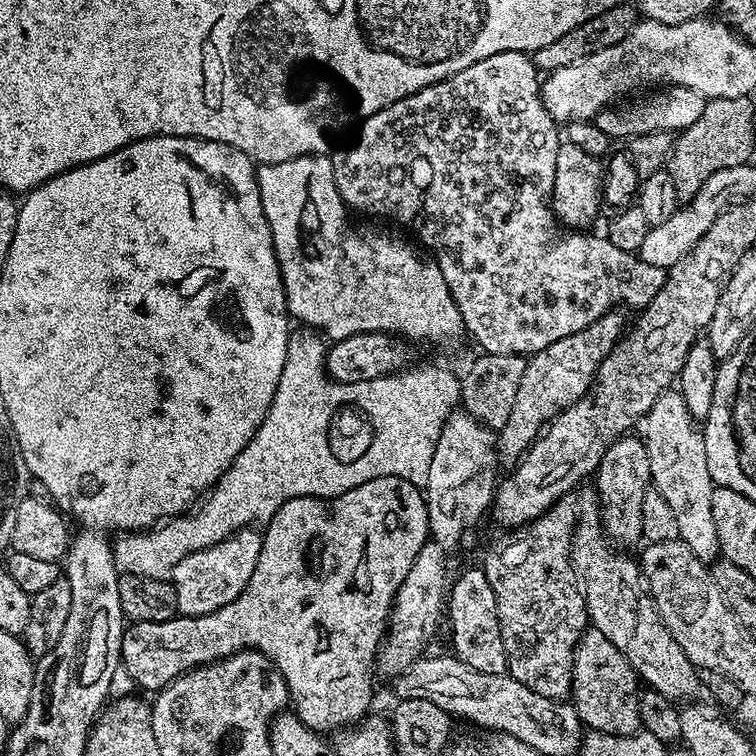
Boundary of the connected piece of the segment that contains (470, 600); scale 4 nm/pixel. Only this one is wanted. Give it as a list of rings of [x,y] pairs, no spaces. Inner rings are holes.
[[[483,567],[468,568],[456,582],[451,583],[450,599],[446,606],[452,618],[452,648],[462,663],[468,663],[484,674],[504,674],[508,671],[507,650],[499,626],[498,602]]]

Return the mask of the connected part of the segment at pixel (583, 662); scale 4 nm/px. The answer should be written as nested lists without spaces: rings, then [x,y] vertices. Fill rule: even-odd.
[[[589,627],[581,636],[572,672],[574,712],[589,724],[589,729],[614,736],[631,736],[641,731],[640,700],[636,697],[637,669],[622,649],[608,641],[596,627]]]

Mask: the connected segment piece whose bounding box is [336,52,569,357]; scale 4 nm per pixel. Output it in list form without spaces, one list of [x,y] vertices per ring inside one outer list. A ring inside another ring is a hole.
[[[499,52],[490,54],[490,58],[482,58],[482,62],[474,62],[474,66],[466,66],[466,70],[456,72],[439,80],[437,84],[426,86],[414,94],[401,100],[395,100],[390,106],[378,110],[373,116],[363,117],[360,133],[356,141],[344,152],[344,157],[336,164],[336,185],[340,188],[340,196],[353,213],[365,212],[368,216],[385,216],[388,220],[397,220],[408,228],[413,228],[420,235],[419,243],[430,250],[436,265],[442,270],[446,278],[446,286],[460,307],[460,319],[463,327],[472,331],[472,336],[481,344],[487,355],[506,354],[507,356],[527,357],[536,353],[551,343],[558,342],[568,333],[568,324],[564,320],[556,320],[556,308],[548,308],[548,300],[544,300],[544,292],[540,292],[540,272],[544,268],[541,264],[541,247],[543,230],[551,229],[554,224],[554,213],[550,207],[550,197],[554,178],[556,177],[556,163],[558,150],[562,143],[562,132],[556,129],[550,113],[544,109],[540,101],[540,80],[536,64],[531,55],[526,52]],[[466,236],[468,250],[460,240],[453,238]]]

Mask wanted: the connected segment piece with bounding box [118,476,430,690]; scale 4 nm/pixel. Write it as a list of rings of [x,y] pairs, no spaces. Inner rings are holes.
[[[380,476],[376,480],[366,481],[365,484],[332,499],[321,499],[318,496],[296,497],[286,502],[281,509],[274,514],[271,521],[266,524],[262,532],[262,550],[258,554],[258,566],[254,566],[254,574],[250,574],[250,582],[222,610],[214,610],[205,616],[181,616],[179,614],[171,620],[162,622],[132,622],[125,627],[124,641],[118,645],[122,664],[132,671],[132,676],[144,688],[159,690],[167,686],[172,680],[177,680],[185,672],[191,672],[193,668],[203,668],[206,664],[214,664],[217,660],[225,660],[236,652],[251,650],[261,652],[270,662],[276,666],[284,680],[292,680],[292,684],[300,684],[300,680],[312,680],[312,676],[320,676],[321,672],[328,670],[328,665],[336,659],[338,650],[353,645],[355,639],[360,638],[364,631],[373,627],[376,615],[380,611],[391,609],[396,592],[402,586],[407,571],[411,564],[419,556],[425,543],[430,540],[428,523],[428,504],[425,493],[419,487],[408,480],[396,476]]]

